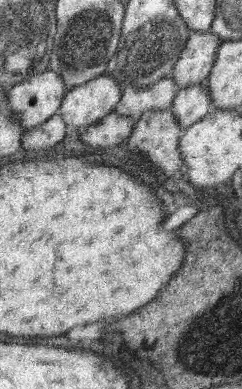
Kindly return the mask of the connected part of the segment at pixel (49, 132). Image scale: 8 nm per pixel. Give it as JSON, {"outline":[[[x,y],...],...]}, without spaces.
{"outline":[[[60,112],[53,115],[51,119],[48,119],[43,125],[39,127],[33,127],[28,131],[25,131],[23,136],[23,149],[29,149],[29,151],[39,151],[39,149],[52,149],[61,143],[67,135],[67,127],[65,127],[65,119]]]}

